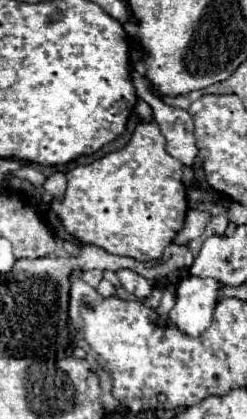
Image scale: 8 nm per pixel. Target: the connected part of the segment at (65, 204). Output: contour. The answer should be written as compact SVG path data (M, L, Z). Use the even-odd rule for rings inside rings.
M155 121L137 123L129 143L89 165L77 165L67 173L67 191L63 199L53 199L51 209L57 213L65 231L83 245L97 245L113 255L151 261L163 255L163 249L175 239L187 215L187 195L181 183L183 165L165 151L163 133Z

